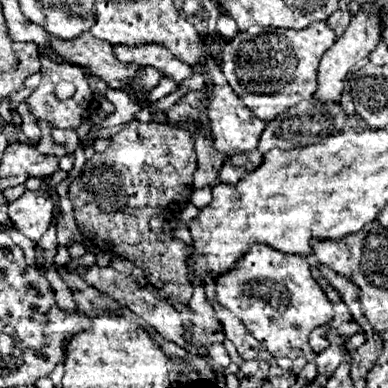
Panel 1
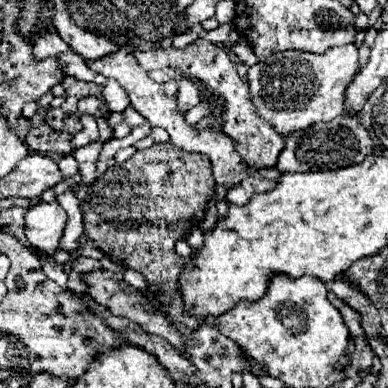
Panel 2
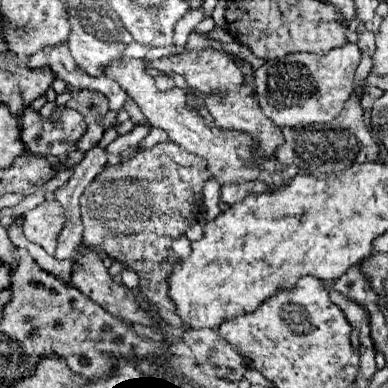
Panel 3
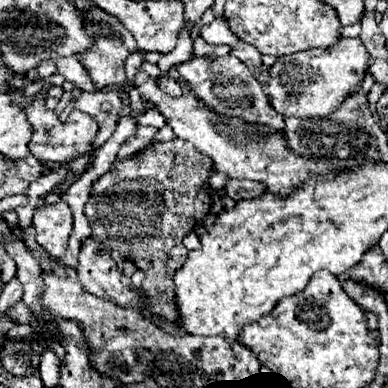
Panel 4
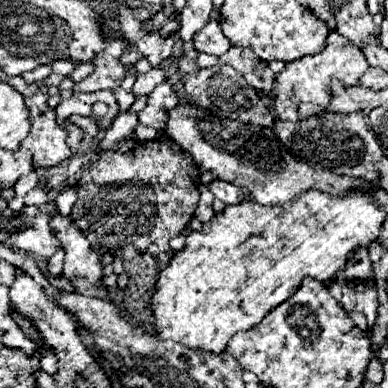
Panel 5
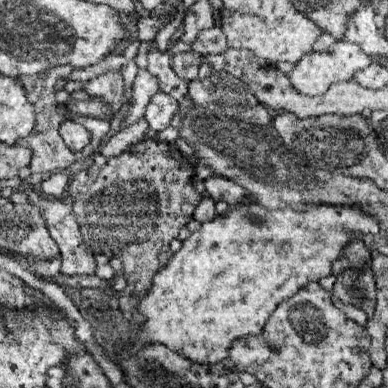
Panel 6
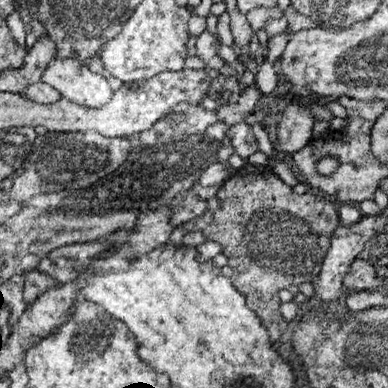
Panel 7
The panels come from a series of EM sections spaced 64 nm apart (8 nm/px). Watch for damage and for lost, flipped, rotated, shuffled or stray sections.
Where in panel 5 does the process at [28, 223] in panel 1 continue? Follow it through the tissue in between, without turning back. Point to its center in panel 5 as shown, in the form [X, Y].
[29, 231]

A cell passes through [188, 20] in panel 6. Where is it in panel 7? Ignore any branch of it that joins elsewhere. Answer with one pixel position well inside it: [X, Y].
[206, 45]

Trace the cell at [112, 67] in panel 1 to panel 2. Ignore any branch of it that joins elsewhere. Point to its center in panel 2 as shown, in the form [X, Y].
[159, 102]

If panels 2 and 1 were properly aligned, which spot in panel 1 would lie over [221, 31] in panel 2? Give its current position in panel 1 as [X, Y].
[197, 12]

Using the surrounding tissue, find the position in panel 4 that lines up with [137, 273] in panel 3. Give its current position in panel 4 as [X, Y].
[149, 272]

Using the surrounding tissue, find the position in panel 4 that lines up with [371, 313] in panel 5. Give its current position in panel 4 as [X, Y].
[384, 305]

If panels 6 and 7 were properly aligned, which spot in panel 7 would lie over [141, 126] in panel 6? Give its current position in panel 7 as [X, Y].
[265, 151]

